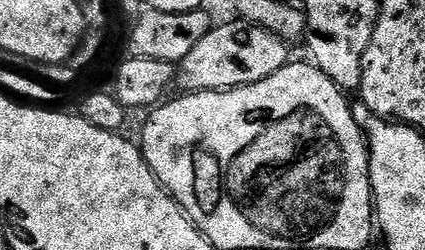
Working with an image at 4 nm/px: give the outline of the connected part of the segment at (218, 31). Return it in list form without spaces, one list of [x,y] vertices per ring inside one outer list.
[[[233,19],[227,25],[215,24],[184,55],[176,69],[176,85],[186,93],[220,93],[223,89],[238,89],[241,85],[260,83],[268,75],[276,75],[291,60],[287,42],[264,27],[241,19]]]

